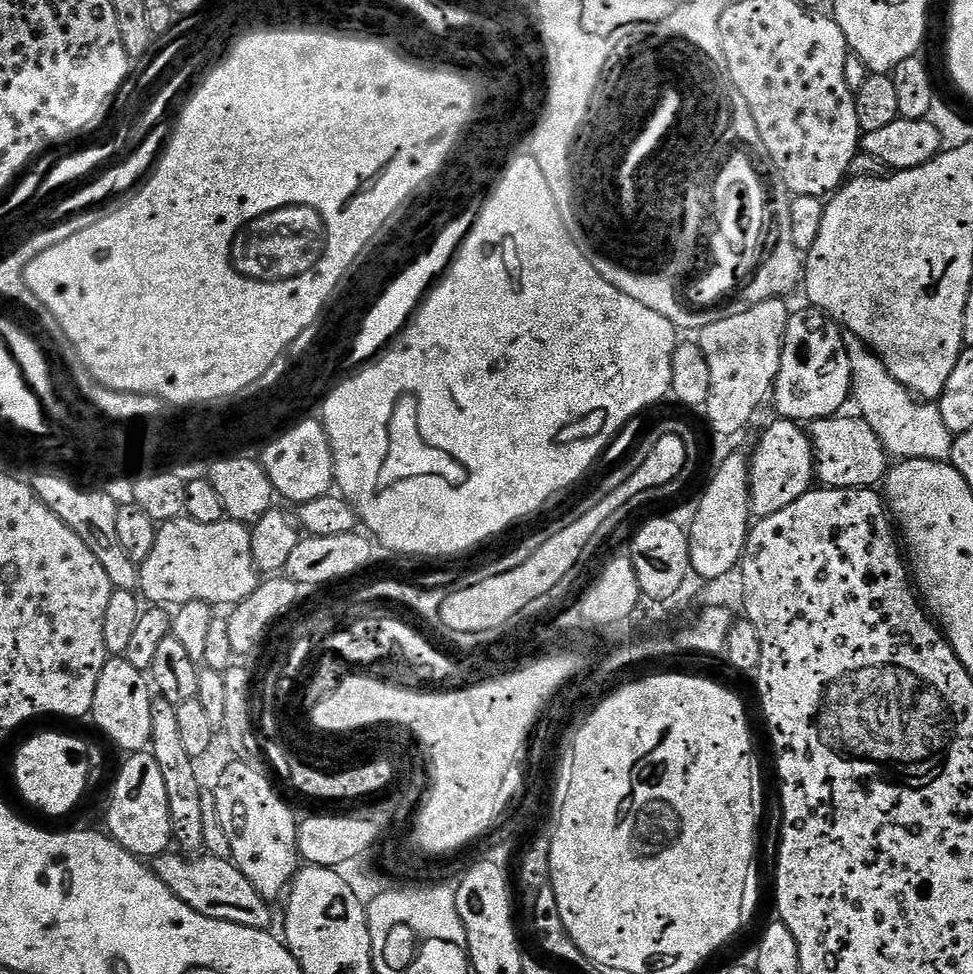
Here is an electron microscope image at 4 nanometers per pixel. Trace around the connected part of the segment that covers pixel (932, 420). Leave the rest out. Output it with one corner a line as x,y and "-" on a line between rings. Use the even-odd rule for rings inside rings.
844,333
843,345
850,360
852,396
858,404
857,411
878,434
889,455
899,459
947,461
951,457
954,436
942,419
939,405
919,400
915,393
898,383
857,335

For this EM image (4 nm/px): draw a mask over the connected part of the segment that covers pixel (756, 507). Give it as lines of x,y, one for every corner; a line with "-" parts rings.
783,418
773,421
765,430
756,453
750,456
751,515
756,518
778,514
778,510
802,498
814,484
814,453
809,433
805,429
803,432
797,421

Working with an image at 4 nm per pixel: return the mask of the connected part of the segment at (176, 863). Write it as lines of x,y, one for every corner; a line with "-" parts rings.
169,850
161,854
161,856
155,857
151,861
150,867
158,879
166,882
166,886
179,900
186,902
186,906
190,906
194,911
206,918
234,922
238,926
246,926
247,928
268,930
273,927
271,925
273,905
264,900
262,894
258,894
258,890
254,890
254,886
250,886
246,874
242,874
242,870
238,870
238,866
232,863
231,859
211,854
185,854
180,850

